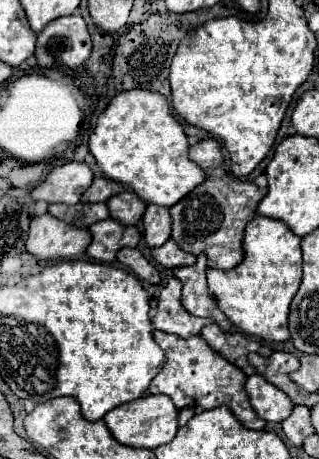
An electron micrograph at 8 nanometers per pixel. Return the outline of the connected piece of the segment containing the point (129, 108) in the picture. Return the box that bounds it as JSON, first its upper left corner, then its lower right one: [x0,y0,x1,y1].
[89,89,205,207]

